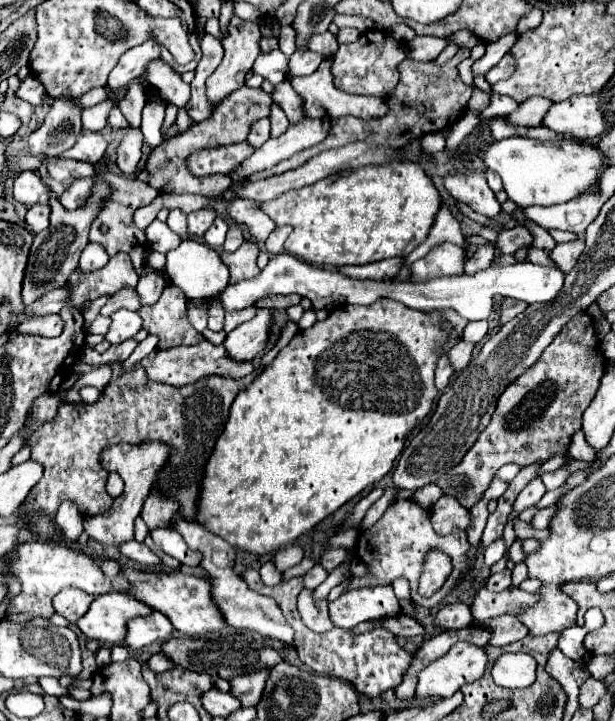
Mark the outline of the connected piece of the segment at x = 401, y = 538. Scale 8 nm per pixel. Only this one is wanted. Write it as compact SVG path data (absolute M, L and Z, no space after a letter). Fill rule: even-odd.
M395 500L389 506L389 510L383 514L383 518L379 518L371 528L359 530L355 550L357 550L359 560L367 566L367 574L365 576L353 576L347 590L363 588L363 586L387 586L395 578L405 578L411 584L411 598L415 600L415 604L425 606L425 608L435 608L443 598L447 598L453 592L453 588L459 584L461 574L465 572L467 564L469 564L469 570L473 568L473 562L469 562L471 544L467 540L467 534L465 532L453 532L449 536L437 536L433 526L431 526L431 512L421 508L413 500ZM431 544L439 544L439 548L443 548L449 556L453 556L455 572L451 572L451 580L447 580L447 584L443 584L443 588L435 596L421 598L417 592L419 572L423 570L423 552L427 552L427 548L431 548Z

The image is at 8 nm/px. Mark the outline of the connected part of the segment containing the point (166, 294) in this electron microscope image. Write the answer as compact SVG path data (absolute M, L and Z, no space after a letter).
M173 284L165 286L161 298L151 308L141 308L143 328L159 336L159 348L171 348L175 344L197 344L203 336L183 320L183 304L187 298Z

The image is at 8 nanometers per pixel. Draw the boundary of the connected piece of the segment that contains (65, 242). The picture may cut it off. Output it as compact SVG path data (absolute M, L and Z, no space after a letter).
M95 184L95 192L91 196L91 200L87 202L87 206L79 208L79 210L65 210L61 206L61 202L57 200L57 196L53 196L49 200L51 204L51 224L49 228L45 228L43 232L39 232L35 236L35 242L31 246L31 256L27 262L27 270L25 270L25 280L23 280L23 304L29 306L35 300L39 300L45 292L55 290L55 288L63 288L71 276L71 272L77 268L79 256L83 252L83 248L87 246L87 238L89 238L89 226L95 220L95 214L99 212L101 204L107 200L107 196L111 194L109 184Z

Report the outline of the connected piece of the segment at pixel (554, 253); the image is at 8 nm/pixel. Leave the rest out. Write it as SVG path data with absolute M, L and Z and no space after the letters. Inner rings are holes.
M579 238L579 240L575 240L575 242L565 242L565 244L557 244L551 252L549 252L549 256L551 256L551 260L567 274L573 266L575 266L575 262L577 262L577 256L581 256L581 252L583 252L583 246L585 246L585 242Z

